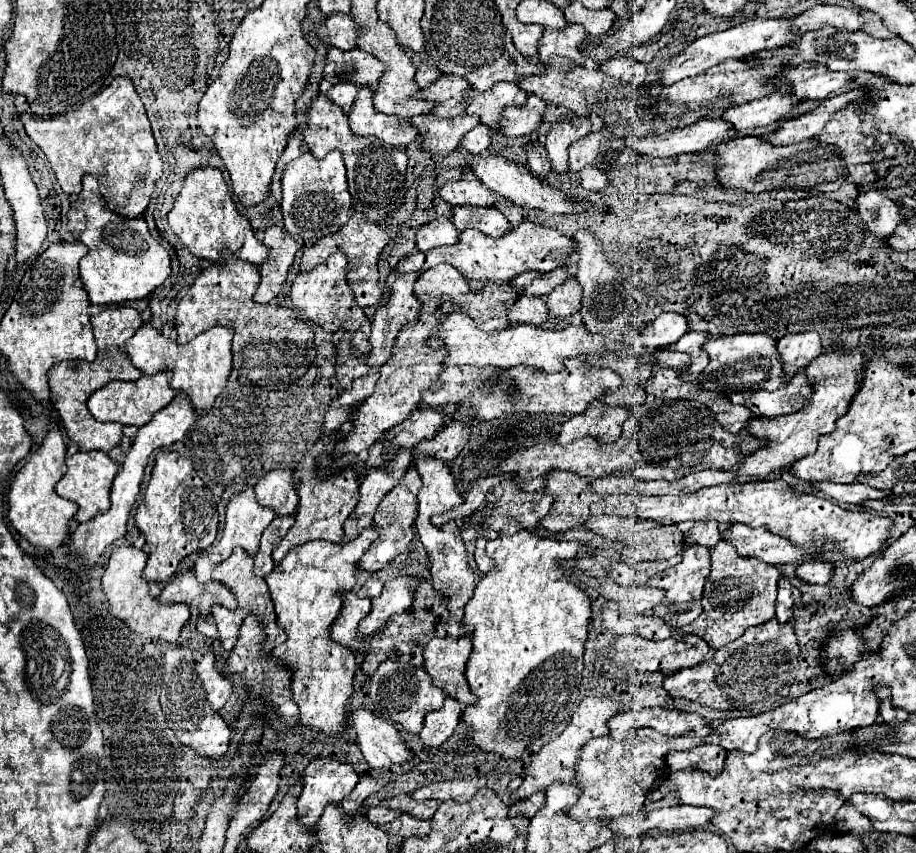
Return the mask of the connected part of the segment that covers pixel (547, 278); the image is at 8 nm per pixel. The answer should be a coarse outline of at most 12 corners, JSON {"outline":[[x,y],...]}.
{"outline":[[567,267],[513,279],[521,295],[547,295],[571,277]]}

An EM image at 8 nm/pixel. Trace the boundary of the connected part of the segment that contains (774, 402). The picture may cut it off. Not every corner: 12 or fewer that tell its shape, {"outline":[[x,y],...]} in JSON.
{"outline":[[801,371],[777,391],[755,391],[745,407],[759,417],[793,413],[811,393]]}

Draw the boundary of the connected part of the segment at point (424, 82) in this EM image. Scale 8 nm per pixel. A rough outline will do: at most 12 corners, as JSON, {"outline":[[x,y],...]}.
{"outline":[[427,63],[417,65],[417,83],[429,87],[443,73]]}

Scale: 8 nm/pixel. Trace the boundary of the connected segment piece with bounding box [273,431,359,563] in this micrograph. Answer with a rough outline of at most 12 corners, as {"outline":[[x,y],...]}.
{"outline":[[343,431],[321,437],[297,465],[295,525],[273,561],[305,541],[343,541],[359,503],[353,465],[317,475]]}

